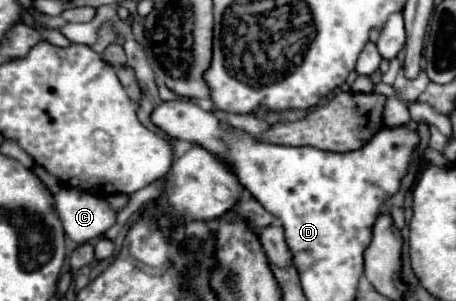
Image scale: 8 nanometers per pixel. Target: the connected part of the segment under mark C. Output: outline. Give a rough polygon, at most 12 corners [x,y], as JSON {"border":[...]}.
{"border":[[67,187],[53,199],[65,235],[93,241],[115,223],[109,203]]}

